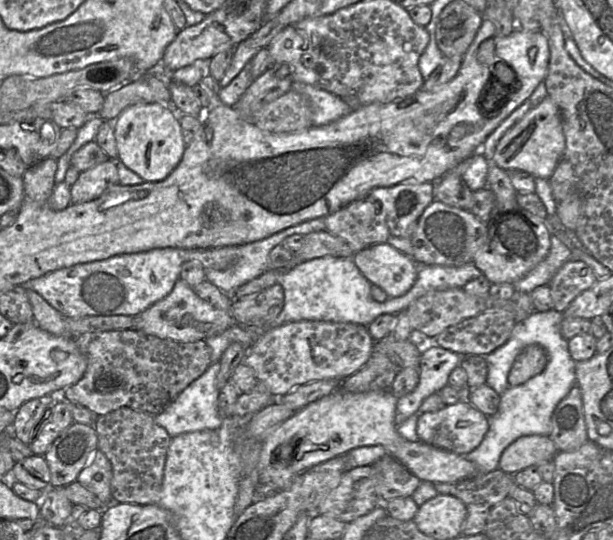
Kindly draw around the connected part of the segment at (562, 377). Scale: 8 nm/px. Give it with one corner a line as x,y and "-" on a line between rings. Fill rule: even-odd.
551,309
546,312
533,312
525,320
518,322
509,339
493,352
485,355
488,367
486,384
501,395
497,412
490,418
490,427
481,444
468,454
462,455
477,467
478,474
487,474
499,468
503,451
522,436
550,436
552,415
557,404
576,385
575,366
568,340
560,330
563,313
-
541,345
548,354
546,368
540,374
518,386
509,386
508,376
515,358
527,346

